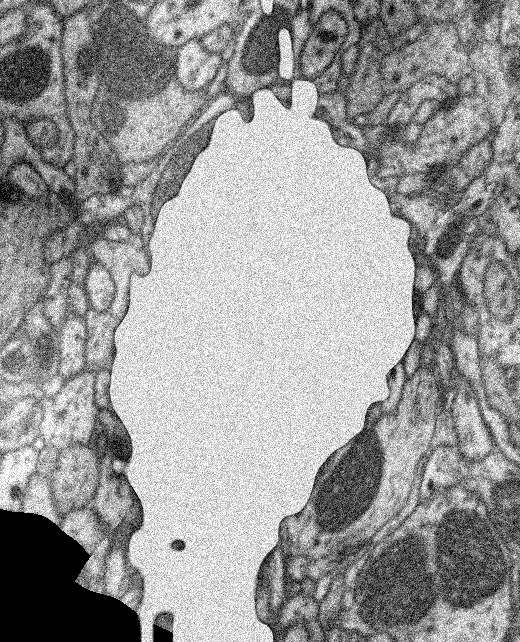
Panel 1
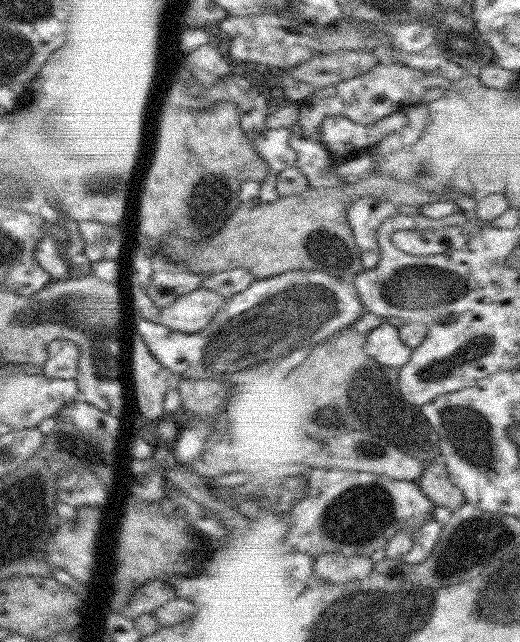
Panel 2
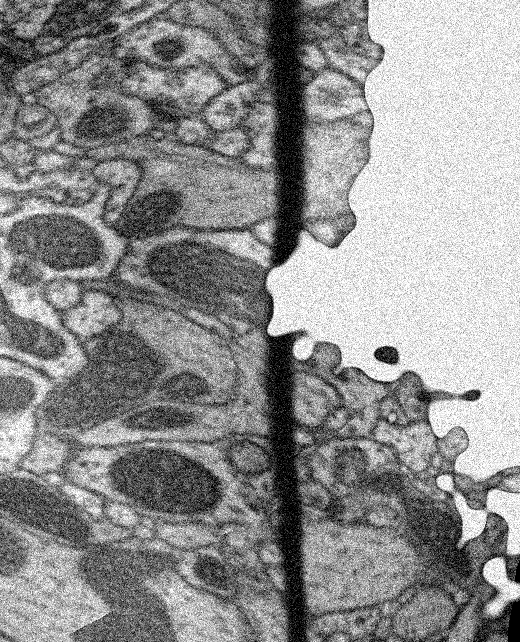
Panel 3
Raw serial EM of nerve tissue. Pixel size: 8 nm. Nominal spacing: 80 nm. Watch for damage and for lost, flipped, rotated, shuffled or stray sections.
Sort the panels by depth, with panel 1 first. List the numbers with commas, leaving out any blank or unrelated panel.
1, 2, 3

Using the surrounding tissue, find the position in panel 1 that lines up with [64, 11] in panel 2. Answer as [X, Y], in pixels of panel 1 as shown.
[450, 500]

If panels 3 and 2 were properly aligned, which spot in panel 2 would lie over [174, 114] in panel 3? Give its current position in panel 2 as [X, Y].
[345, 159]

